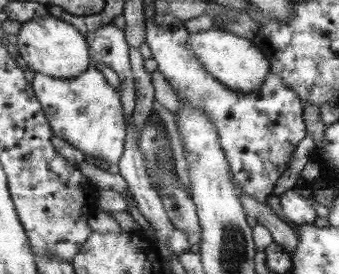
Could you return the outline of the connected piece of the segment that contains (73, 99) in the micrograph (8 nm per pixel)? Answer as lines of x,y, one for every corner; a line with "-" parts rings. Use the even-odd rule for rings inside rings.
94,63
86,73
74,79
62,79
37,73
32,82
35,93
49,117
53,133
83,155
104,160
108,165
119,161
123,153
125,120
118,93
104,81

